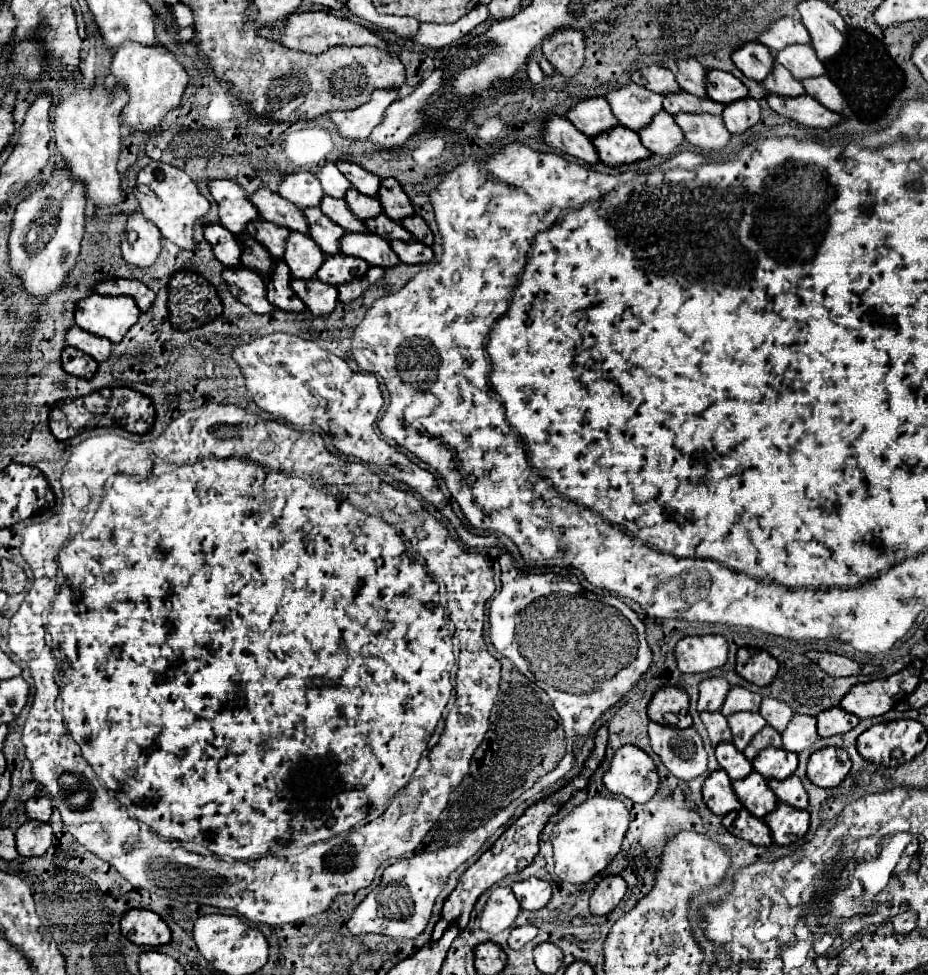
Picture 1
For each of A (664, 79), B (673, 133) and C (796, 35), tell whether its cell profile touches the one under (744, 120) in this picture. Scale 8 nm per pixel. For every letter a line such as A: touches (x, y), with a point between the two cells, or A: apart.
A: apart
B: apart
C: apart

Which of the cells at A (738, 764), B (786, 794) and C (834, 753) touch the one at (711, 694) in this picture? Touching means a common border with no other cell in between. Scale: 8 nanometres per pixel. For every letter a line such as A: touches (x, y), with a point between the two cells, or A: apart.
A: apart
B: apart
C: apart

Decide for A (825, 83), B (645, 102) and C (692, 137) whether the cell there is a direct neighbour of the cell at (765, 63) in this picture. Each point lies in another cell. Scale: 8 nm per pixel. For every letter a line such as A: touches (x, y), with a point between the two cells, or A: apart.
A: apart
B: apart
C: apart

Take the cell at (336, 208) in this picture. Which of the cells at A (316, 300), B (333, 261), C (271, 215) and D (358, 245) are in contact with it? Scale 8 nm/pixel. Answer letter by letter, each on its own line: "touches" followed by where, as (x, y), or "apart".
A: apart
B: apart
C: apart
D: touches (356, 231)

